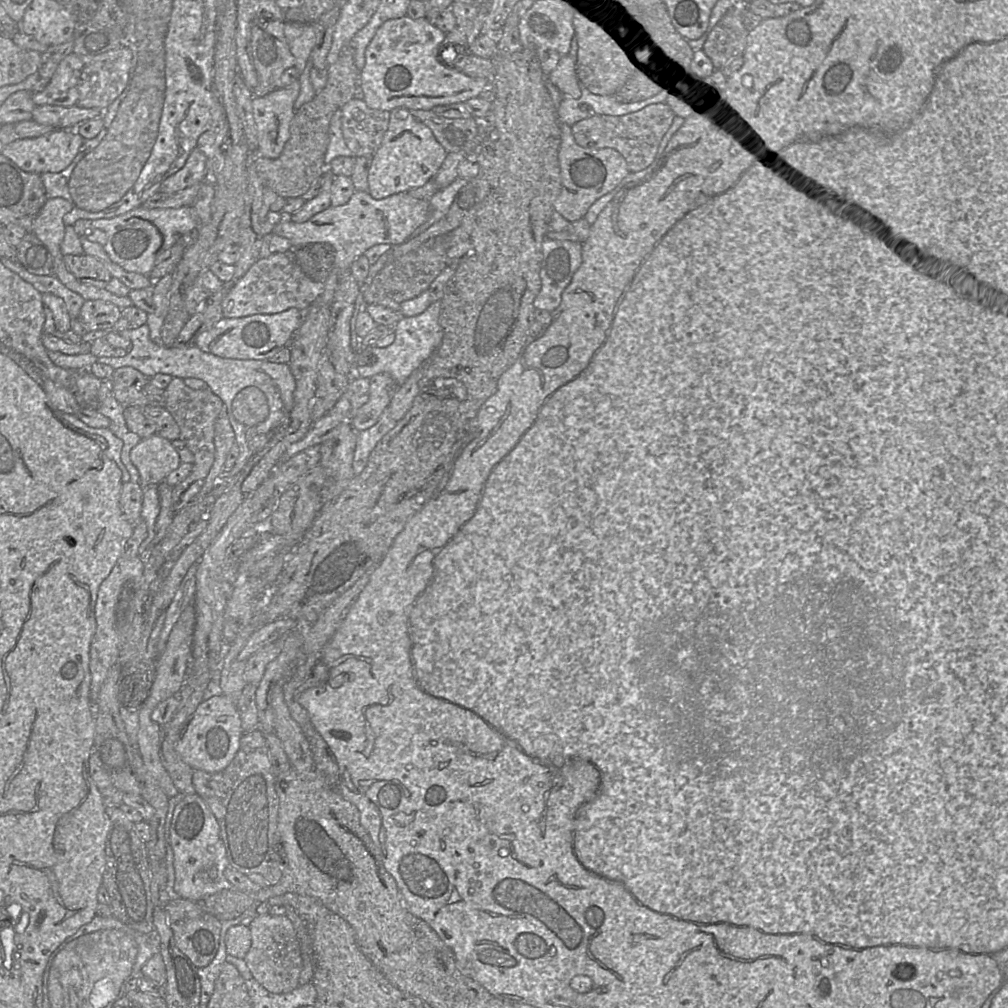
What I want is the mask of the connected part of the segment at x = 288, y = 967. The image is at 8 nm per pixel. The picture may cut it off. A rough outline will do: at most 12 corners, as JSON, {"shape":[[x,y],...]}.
{"shape":[[257,915],[244,957],[267,991],[299,986],[300,944],[286,915]]}

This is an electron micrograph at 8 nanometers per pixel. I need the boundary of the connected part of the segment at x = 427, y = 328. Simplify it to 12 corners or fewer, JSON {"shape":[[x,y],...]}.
{"shape":[[441,301],[402,317],[388,347],[367,346],[367,369],[397,388],[441,344]]}

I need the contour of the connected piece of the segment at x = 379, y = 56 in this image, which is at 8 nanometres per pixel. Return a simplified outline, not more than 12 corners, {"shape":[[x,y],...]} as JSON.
{"shape":[[428,18],[386,20],[365,53],[364,101],[432,109],[489,80],[450,63]]}

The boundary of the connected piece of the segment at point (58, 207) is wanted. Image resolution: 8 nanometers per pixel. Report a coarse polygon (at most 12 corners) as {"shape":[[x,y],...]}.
{"shape":[[47,199],[33,216],[32,232],[50,251],[54,275],[85,300],[123,309],[128,295],[81,283],[66,267],[61,243],[72,204]]}

